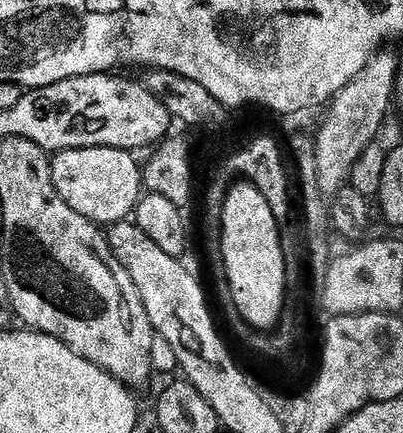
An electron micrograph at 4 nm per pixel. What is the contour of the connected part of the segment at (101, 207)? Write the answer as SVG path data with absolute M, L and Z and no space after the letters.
M67 148L64 152L54 153L50 157L53 168L53 186L57 194L77 214L89 218L94 224L100 226L110 226L122 224L136 211L136 204L144 195L143 173L140 161L134 160L130 151L121 148Z

